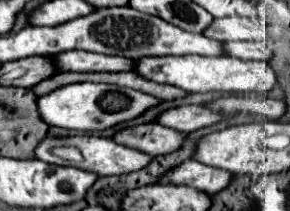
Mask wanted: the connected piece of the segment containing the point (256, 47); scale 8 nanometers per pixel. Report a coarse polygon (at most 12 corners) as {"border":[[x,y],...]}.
{"border":[[228,41],[224,55],[244,61],[268,61],[272,57],[264,43]]}

